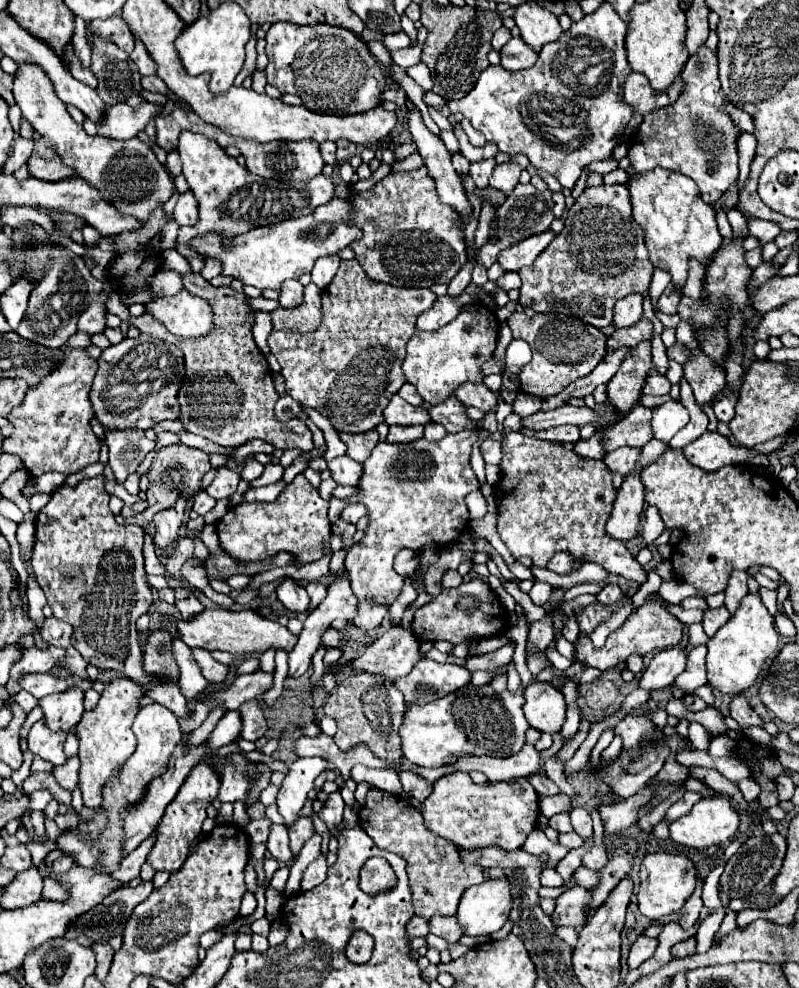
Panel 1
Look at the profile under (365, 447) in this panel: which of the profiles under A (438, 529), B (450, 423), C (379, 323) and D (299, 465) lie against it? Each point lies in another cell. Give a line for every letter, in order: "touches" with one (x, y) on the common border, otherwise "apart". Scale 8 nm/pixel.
A: touches (371, 451)
B: apart
C: touches (356, 433)
D: apart

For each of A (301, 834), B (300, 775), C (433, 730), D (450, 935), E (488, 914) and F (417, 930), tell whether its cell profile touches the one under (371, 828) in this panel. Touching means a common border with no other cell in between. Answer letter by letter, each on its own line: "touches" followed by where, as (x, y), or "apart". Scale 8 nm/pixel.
A: apart
B: apart
C: apart
D: touches (441, 915)
E: touches (465, 891)
F: touches (421, 916)

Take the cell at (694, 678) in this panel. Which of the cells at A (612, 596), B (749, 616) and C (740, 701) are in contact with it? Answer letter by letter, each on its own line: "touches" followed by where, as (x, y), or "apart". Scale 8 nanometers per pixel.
A: apart
B: touches (705, 665)
C: apart

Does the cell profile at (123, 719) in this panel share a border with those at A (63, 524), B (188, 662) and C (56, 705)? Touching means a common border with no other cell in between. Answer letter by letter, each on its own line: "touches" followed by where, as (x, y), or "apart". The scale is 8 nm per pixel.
A: touches (133, 682)
B: apart
C: touches (79, 719)

